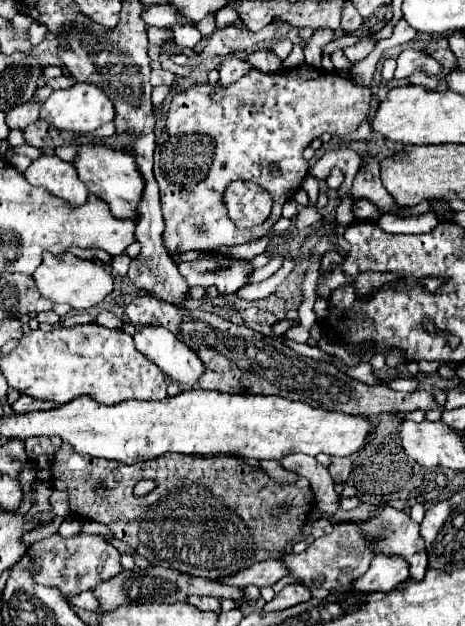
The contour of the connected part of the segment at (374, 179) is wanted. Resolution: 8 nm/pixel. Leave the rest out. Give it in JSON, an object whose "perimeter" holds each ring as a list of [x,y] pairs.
{"perimeter":[[[363,155],[363,167],[359,169],[355,181],[353,181],[353,197],[363,197],[367,201],[371,201],[381,213],[391,213],[397,217],[411,217],[411,215],[423,215],[433,211],[431,201],[421,201],[415,207],[409,209],[401,209],[393,197],[387,193],[387,189],[381,183],[379,177],[379,159],[375,155]]]}

